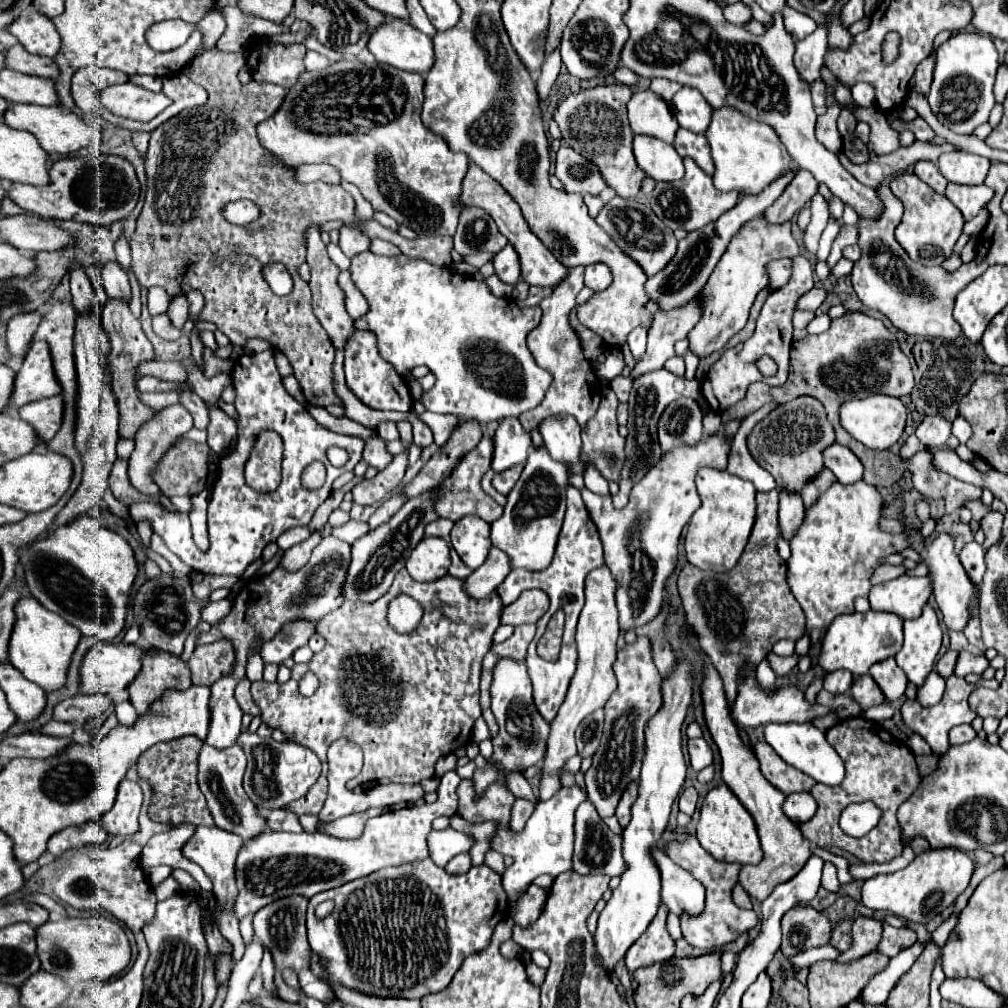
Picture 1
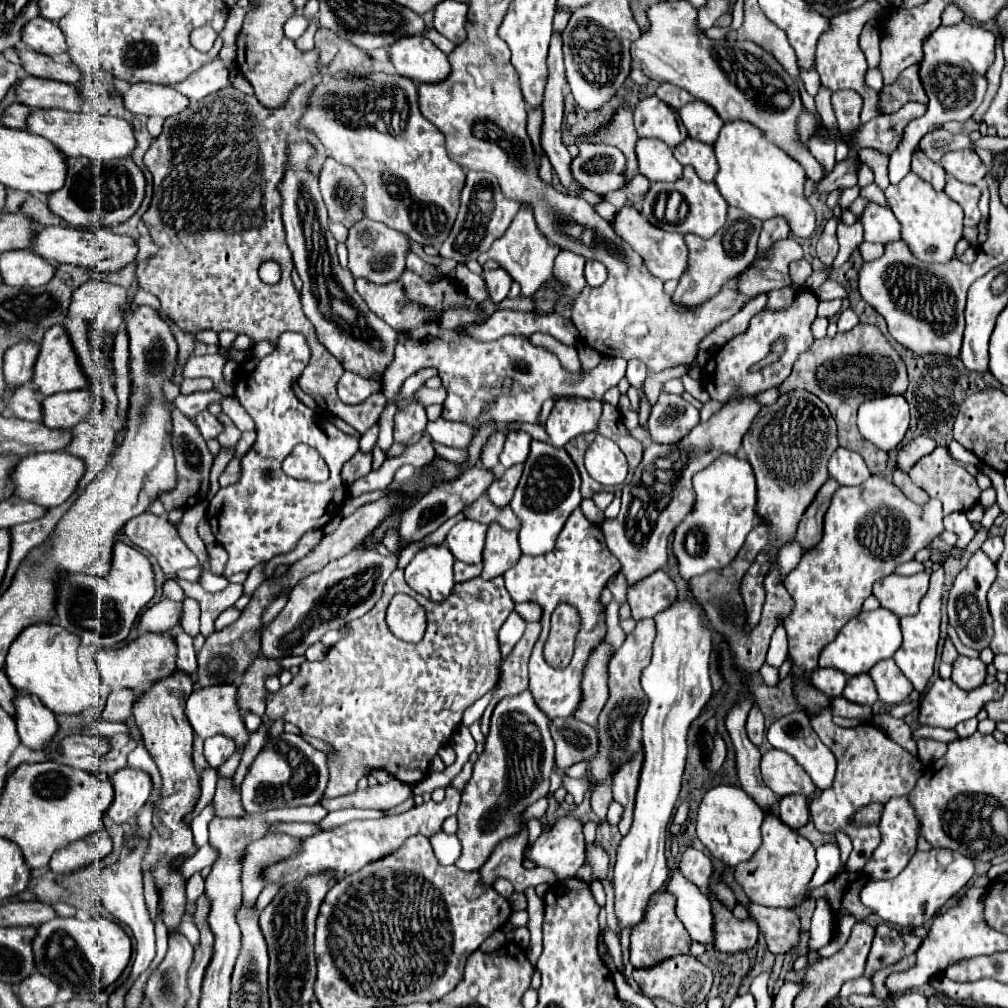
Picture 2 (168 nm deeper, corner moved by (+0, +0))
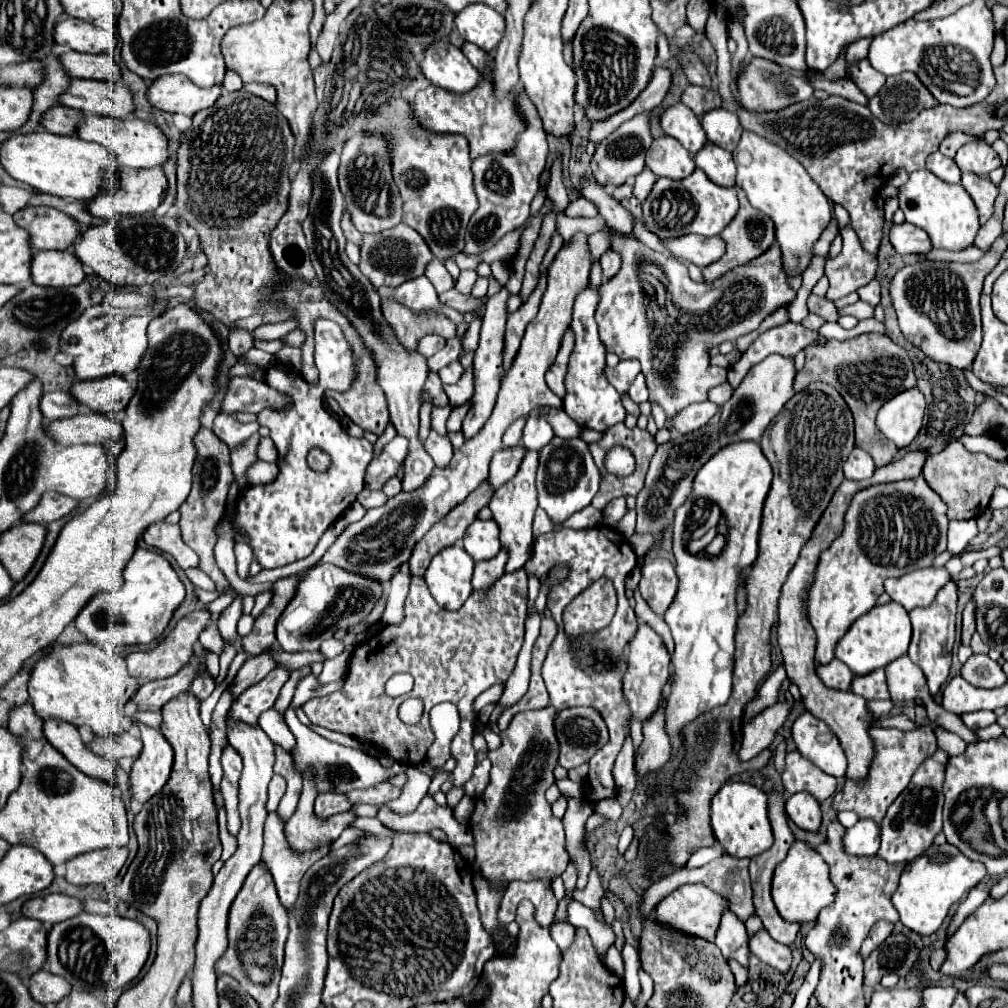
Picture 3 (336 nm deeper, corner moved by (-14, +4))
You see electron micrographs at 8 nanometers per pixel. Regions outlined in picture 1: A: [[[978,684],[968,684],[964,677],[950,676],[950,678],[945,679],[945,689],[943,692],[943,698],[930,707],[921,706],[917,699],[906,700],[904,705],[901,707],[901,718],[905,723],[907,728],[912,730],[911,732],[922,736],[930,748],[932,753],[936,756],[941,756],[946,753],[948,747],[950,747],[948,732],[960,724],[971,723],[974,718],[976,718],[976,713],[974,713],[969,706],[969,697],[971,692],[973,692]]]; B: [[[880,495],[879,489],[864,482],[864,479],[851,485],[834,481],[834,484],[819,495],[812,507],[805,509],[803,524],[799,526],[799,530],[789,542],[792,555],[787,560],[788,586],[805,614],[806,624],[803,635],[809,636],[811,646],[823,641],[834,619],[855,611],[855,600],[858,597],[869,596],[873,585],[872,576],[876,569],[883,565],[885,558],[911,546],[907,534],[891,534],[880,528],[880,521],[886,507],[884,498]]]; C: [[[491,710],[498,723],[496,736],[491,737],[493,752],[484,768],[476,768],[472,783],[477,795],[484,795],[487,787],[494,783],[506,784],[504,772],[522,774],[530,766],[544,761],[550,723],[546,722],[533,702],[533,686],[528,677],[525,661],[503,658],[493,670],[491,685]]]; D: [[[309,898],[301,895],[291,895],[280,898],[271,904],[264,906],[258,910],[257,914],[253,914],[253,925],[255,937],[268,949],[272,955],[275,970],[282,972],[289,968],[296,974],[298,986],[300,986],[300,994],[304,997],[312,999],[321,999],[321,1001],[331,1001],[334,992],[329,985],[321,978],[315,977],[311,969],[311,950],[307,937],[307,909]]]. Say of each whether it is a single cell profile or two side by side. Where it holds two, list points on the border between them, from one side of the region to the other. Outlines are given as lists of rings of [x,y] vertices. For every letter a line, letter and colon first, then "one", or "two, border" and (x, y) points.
A: one
B: one
C: one
D: one

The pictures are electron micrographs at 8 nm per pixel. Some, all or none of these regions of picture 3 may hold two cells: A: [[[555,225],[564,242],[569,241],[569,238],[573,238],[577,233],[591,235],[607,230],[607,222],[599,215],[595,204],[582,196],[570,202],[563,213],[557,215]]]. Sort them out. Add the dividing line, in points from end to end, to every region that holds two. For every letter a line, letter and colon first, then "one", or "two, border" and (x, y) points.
A: two, border (563, 213), (571, 217), (592, 217), (596, 214), (598, 215)

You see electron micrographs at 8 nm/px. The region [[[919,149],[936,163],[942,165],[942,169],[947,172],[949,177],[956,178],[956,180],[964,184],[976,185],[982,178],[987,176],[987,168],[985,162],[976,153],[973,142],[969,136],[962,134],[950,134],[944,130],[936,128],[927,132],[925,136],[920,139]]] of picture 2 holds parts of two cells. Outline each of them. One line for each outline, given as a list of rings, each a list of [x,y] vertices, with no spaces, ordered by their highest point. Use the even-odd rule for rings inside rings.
[[[938,128],[927,132],[919,143],[919,149],[936,163],[939,163],[947,152],[973,148],[973,142],[965,132],[956,135]]]
[[[974,148],[947,152],[939,164],[949,177],[956,178],[964,184],[976,185],[987,176],[985,162]]]

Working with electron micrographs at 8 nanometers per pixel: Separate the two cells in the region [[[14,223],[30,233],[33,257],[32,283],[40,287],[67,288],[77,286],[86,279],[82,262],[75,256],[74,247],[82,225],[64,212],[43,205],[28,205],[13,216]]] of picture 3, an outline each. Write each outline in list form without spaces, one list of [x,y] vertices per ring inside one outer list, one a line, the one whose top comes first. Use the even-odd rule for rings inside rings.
[[[28,205],[13,220],[30,233],[33,252],[74,250],[83,228],[71,216],[43,205]]]
[[[74,250],[66,251],[35,251],[32,257],[31,274],[32,283],[40,287],[67,288],[77,286],[86,279],[82,270],[82,262],[75,256]]]

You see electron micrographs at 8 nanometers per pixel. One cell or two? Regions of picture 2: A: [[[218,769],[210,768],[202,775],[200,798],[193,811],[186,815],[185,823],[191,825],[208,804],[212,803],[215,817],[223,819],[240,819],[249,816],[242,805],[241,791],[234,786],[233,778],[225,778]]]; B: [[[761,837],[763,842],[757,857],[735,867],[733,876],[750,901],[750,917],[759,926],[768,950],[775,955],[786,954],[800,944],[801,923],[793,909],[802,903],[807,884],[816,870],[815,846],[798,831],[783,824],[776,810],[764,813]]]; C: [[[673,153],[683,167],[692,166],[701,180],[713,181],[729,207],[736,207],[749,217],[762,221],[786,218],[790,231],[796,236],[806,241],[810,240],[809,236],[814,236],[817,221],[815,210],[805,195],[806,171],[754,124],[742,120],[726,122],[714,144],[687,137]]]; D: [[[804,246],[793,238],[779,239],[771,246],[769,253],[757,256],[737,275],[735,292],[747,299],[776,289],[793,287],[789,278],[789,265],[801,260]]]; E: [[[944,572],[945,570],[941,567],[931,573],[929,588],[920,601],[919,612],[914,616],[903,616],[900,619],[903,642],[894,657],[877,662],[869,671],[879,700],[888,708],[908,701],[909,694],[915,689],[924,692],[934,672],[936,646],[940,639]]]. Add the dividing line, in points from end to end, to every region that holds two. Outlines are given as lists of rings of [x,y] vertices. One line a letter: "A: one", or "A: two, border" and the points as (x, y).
A: two, border (216, 769), (215, 775), (217, 780), (211, 802)
B: two, border (750, 902), (764, 906), (790, 907), (792, 909)
C: two, border (712, 145), (713, 154), (718, 166), (713, 181)
D: one
E: two, border (893, 658), (897, 667), (915, 688)

